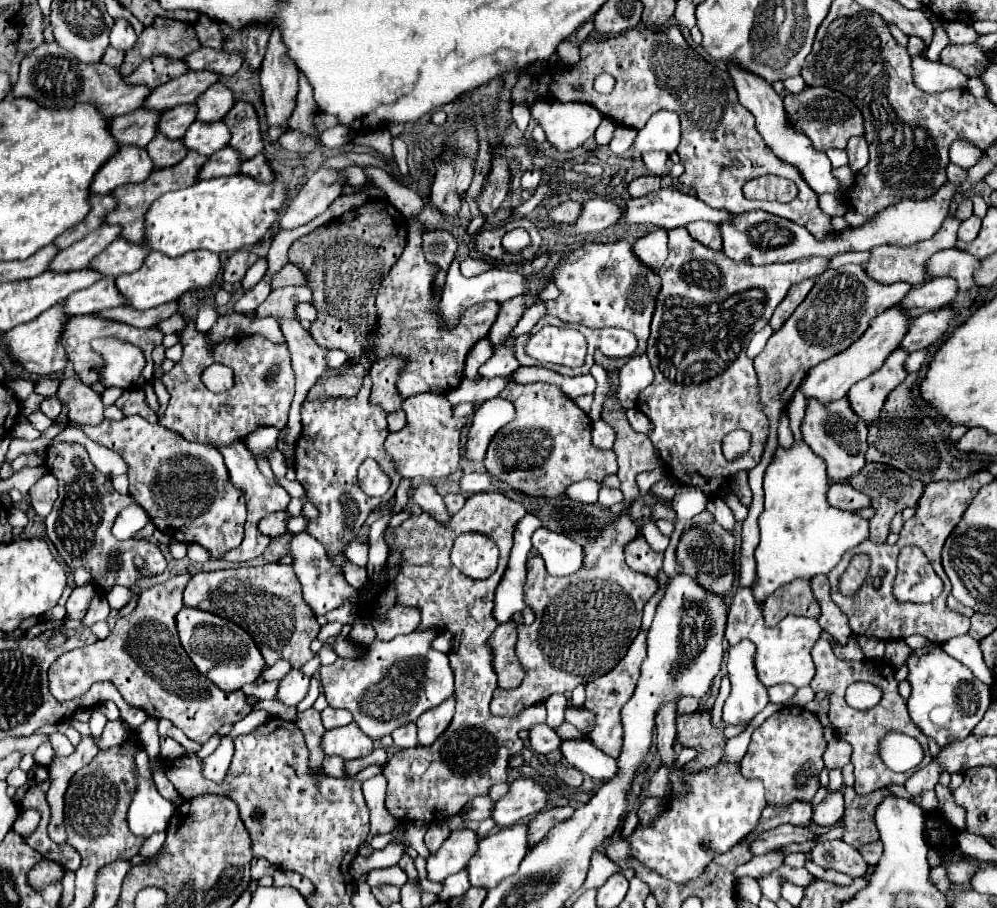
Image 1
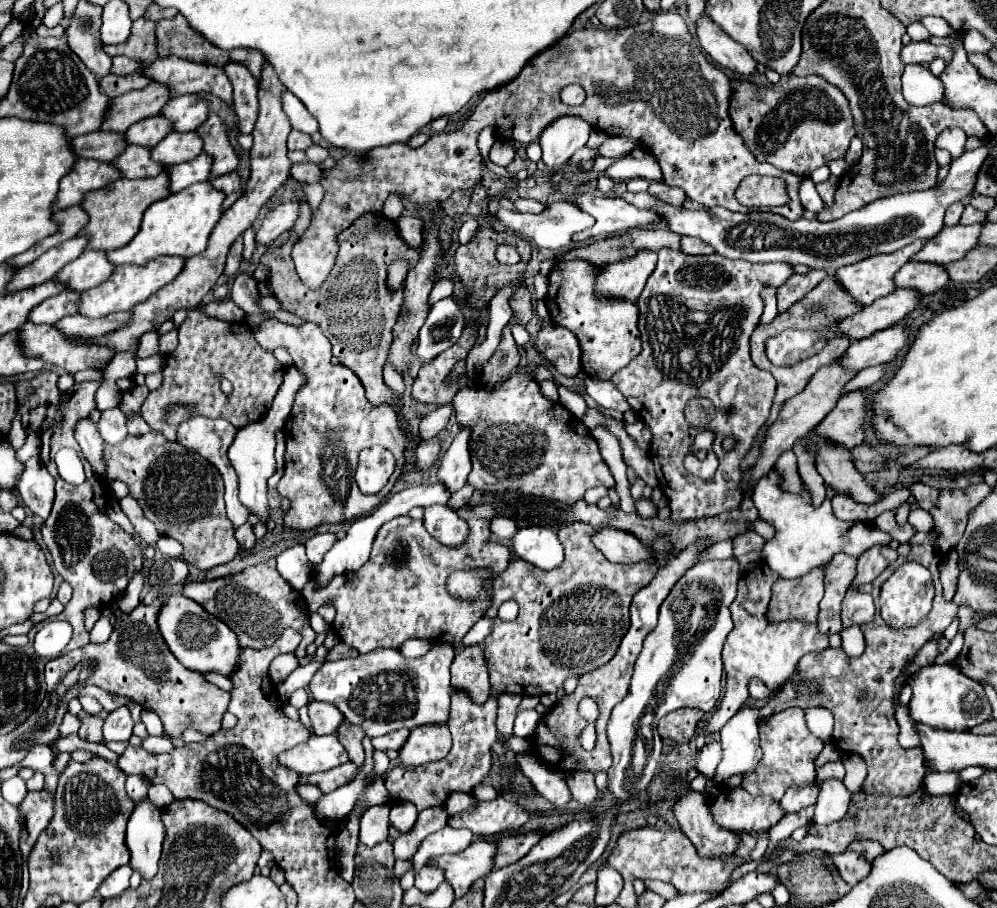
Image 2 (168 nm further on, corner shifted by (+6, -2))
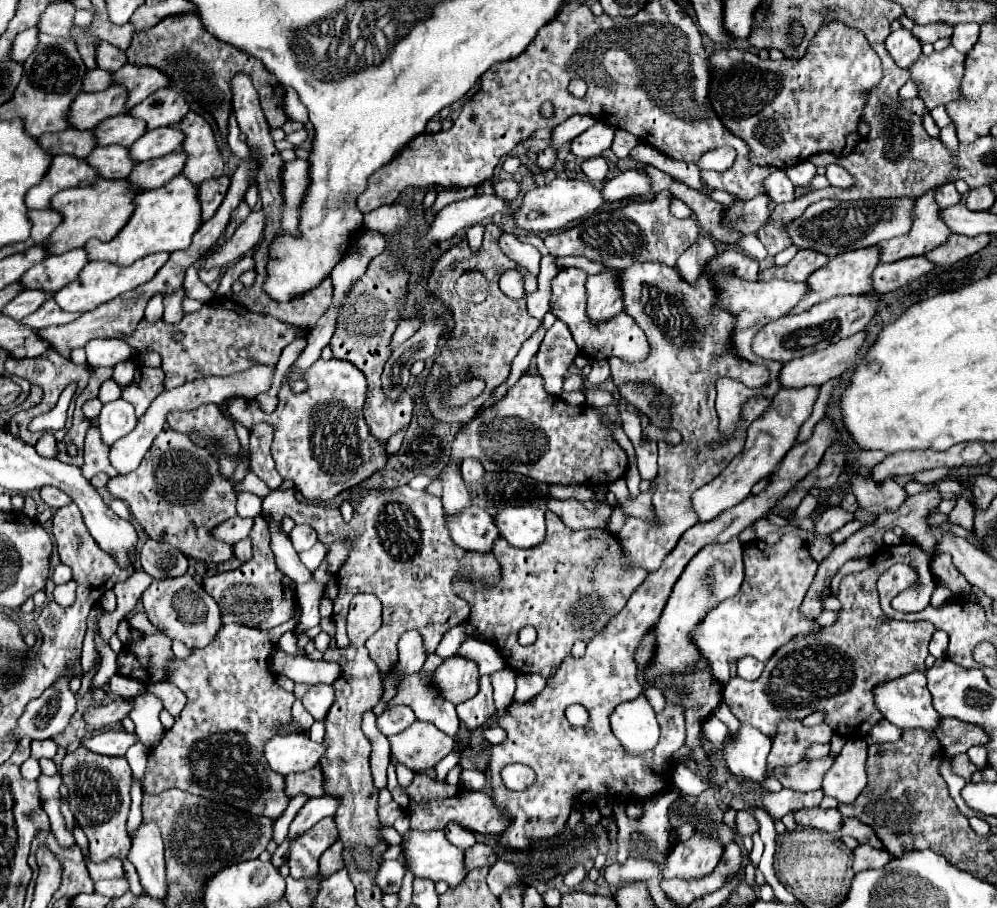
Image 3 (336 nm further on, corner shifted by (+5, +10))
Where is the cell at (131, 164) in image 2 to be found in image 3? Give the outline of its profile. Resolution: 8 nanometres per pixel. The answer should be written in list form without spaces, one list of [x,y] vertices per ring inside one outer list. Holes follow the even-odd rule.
[[[97,146],[93,150],[93,154],[89,154],[85,158],[93,168],[99,170],[99,176],[115,180],[115,178],[129,178],[129,174],[133,172],[133,166],[137,166],[137,162],[133,162],[133,158],[129,158],[129,148],[127,146]]]

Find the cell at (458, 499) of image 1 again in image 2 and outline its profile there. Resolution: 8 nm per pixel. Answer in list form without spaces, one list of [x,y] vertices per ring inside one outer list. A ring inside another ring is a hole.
[[[466,484],[466,486],[464,486],[464,488],[460,488],[456,494],[452,494],[452,496],[450,496],[448,504],[450,504],[452,508],[462,508],[462,506],[466,506],[466,504],[468,504],[468,500],[470,500],[472,492],[474,492],[474,488],[472,488],[470,484]]]

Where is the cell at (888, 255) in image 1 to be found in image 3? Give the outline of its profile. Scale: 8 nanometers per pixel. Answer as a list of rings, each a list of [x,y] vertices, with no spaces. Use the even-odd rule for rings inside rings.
[[[877,246],[873,248],[861,248],[861,250],[851,250],[851,252],[843,252],[843,254],[837,254],[835,258],[829,260],[827,266],[815,270],[811,276],[809,276],[809,286],[811,286],[811,292],[791,310],[791,314],[797,314],[801,310],[809,310],[809,306],[815,306],[817,302],[825,302],[829,298],[835,298],[835,296],[845,296],[845,294],[867,294],[873,290],[873,270],[877,268],[877,264],[881,262],[881,250],[877,250]]]

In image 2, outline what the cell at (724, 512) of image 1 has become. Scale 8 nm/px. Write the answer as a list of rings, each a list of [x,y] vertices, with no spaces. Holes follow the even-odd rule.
[[[753,531],[733,538],[733,555],[739,557],[755,550],[761,553],[766,540]]]

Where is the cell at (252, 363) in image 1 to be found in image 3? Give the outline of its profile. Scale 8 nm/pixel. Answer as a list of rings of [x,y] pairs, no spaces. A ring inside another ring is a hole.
[[[215,298],[203,304],[201,310],[193,314],[185,314],[179,324],[165,324],[159,320],[157,324],[149,324],[141,320],[137,330],[125,340],[135,348],[137,354],[155,351],[163,358],[165,388],[177,388],[189,380],[205,378],[205,376],[229,376],[241,374],[241,370],[249,370],[257,362],[265,362],[267,366],[275,366],[279,362],[281,350],[295,340],[293,326],[269,318],[267,314],[249,312],[245,308],[229,310],[225,306],[237,306],[229,298]],[[175,334],[183,338],[177,340]]]

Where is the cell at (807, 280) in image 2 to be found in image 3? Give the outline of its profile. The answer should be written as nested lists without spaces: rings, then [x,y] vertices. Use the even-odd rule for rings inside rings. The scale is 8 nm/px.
[[[799,250],[797,256],[789,264],[761,270],[759,280],[783,278],[783,280],[791,280],[791,282],[805,282],[805,278],[809,278],[809,274],[813,274],[813,270],[825,266],[825,262],[829,262],[829,258],[825,254],[817,254],[813,250]]]

